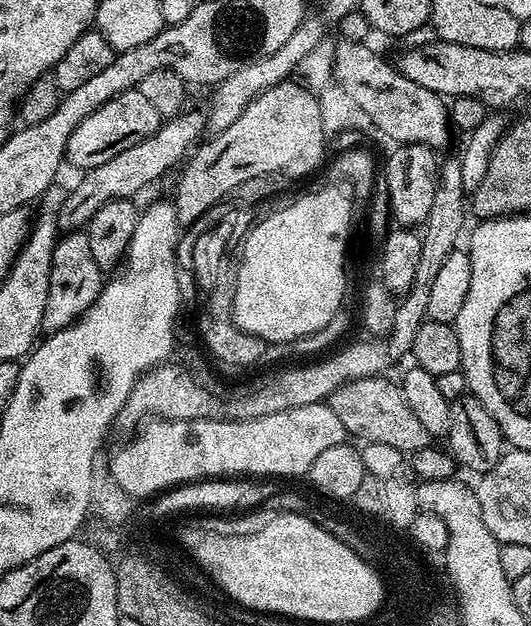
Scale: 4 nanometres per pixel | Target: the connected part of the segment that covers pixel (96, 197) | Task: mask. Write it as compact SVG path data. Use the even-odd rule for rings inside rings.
M184 110L177 116L164 119L159 129L149 138L137 142L137 146L129 146L129 150L121 150L109 158L109 162L101 162L101 166L88 168L82 173L79 185L68 191L65 202L59 211L59 226L63 230L82 229L97 214L101 206L110 200L129 200L138 197L138 192L146 190L150 184L155 184L167 170L180 165L184 158L200 143L205 132L204 113Z

